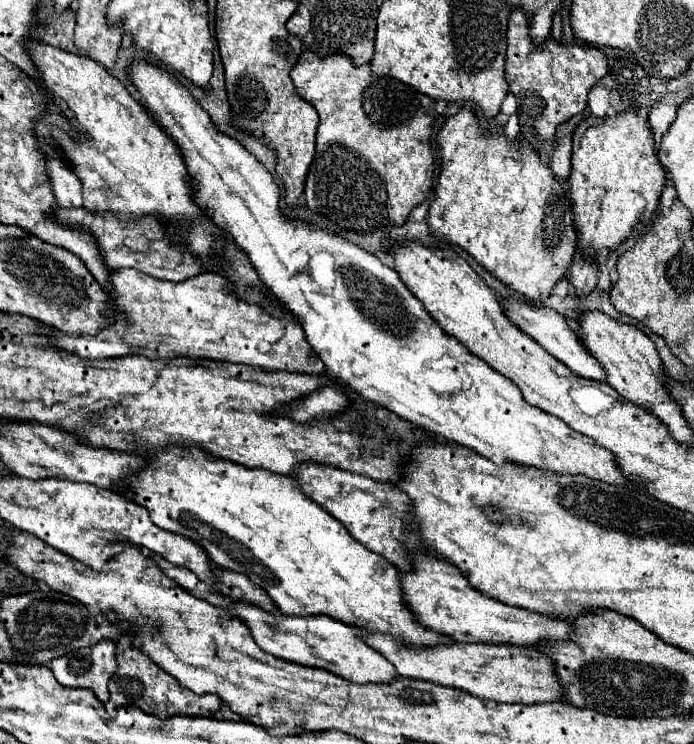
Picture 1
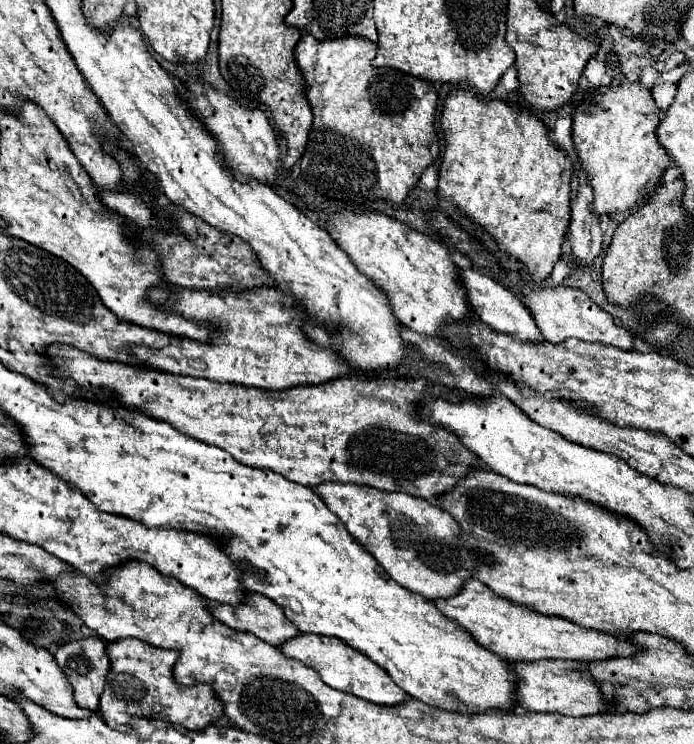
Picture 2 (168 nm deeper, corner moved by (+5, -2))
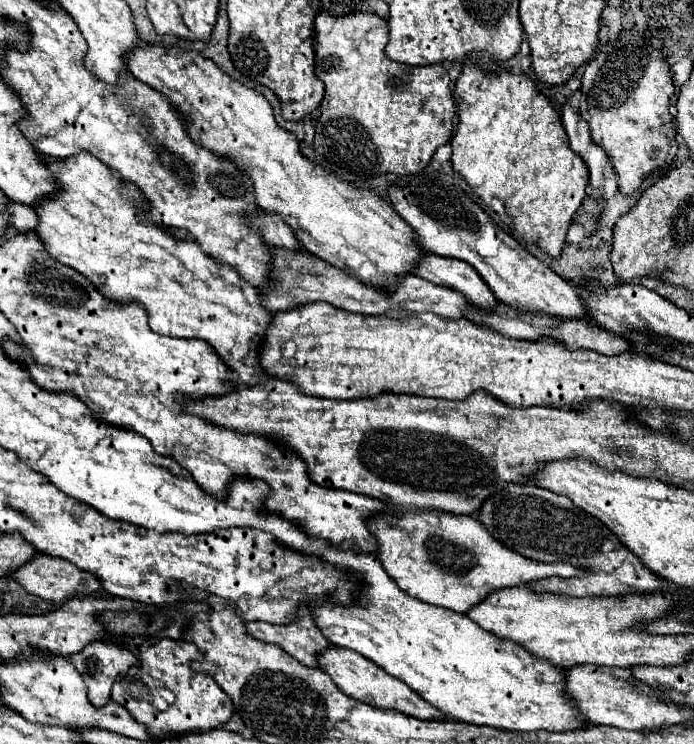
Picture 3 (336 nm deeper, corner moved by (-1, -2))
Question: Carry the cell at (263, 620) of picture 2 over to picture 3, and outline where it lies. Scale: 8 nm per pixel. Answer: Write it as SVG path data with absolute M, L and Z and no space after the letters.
M303 608L303 616L295 618L289 624L269 624L269 622L245 622L247 632L269 644L281 646L289 656L297 658L305 666L317 668L319 650L331 646L329 640L315 626L307 608Z

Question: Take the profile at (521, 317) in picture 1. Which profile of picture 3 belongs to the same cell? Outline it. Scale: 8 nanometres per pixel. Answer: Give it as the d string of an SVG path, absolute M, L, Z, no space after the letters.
M425 254L421 258L421 264L413 270L413 274L451 290L457 290L465 296L471 306L495 310L499 300L493 292L489 292L489 286L485 286L485 280L477 274L477 270L457 258L443 258L435 254Z

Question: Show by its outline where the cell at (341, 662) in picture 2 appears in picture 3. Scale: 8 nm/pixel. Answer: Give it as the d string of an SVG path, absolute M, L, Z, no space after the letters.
M329 646L317 654L317 662L319 662L319 668L325 670L331 676L331 680L343 690L343 694L349 694L359 702L371 704L375 708L391 708L391 710L397 710L397 712L403 712L403 714L409 714L415 718L423 718L423 720L429 720L429 718L445 720L443 712L435 710L417 692L409 690L409 686L405 686L405 682L393 678L383 668L379 668L377 664L373 664L371 660L367 660L365 656L361 656L349 648Z

